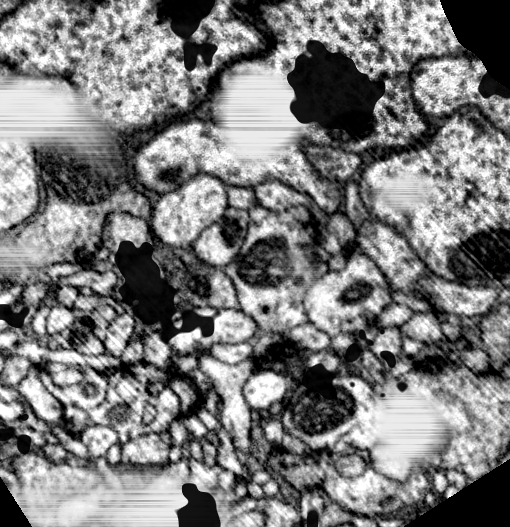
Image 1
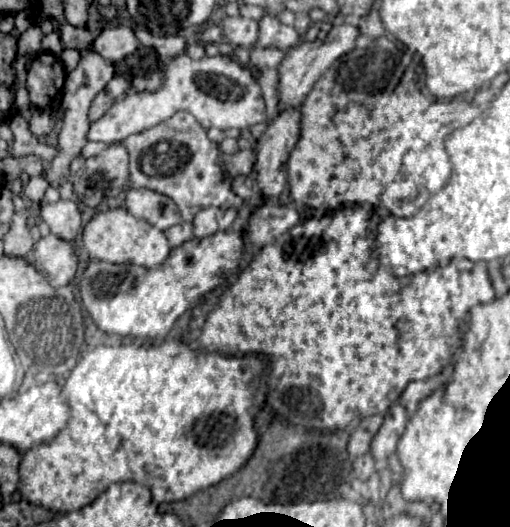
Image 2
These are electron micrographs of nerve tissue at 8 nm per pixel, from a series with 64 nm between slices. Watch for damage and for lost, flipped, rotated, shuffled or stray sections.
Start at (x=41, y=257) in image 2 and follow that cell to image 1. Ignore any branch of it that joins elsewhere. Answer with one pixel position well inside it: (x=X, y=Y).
(x=129, y=236)

